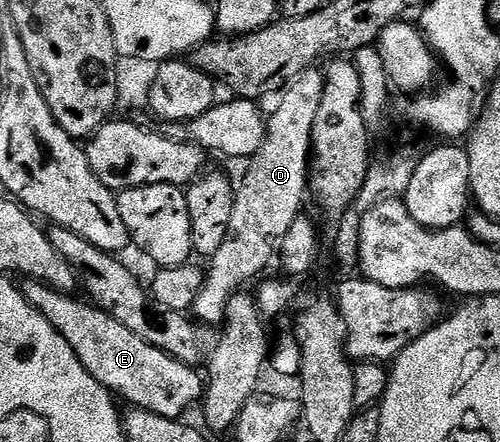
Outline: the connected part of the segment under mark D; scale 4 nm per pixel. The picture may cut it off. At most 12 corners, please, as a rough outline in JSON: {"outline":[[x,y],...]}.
{"outline":[[325,80],[278,94],[237,181],[225,240],[194,320],[222,326],[229,299],[304,212]]}

